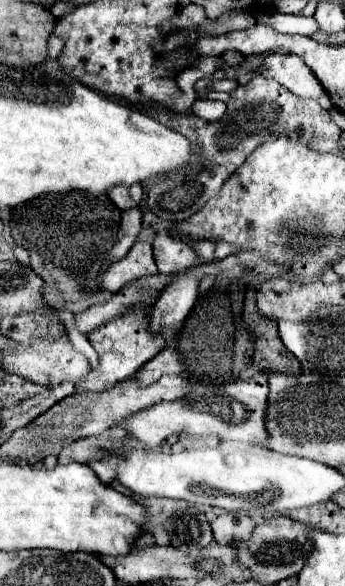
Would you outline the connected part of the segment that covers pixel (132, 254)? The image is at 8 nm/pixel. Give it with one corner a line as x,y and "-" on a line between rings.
136,241
128,255
116,263
110,265
110,269
104,273
102,287
106,291
120,291
126,283
146,277
146,275
156,275
158,267
154,263
152,255
152,245
146,241

